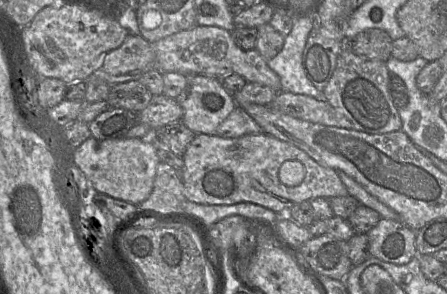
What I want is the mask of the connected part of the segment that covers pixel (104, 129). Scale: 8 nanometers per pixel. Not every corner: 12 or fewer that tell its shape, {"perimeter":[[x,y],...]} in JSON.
{"perimeter":[[109,108],[88,124],[97,140],[124,137],[136,113]]}

